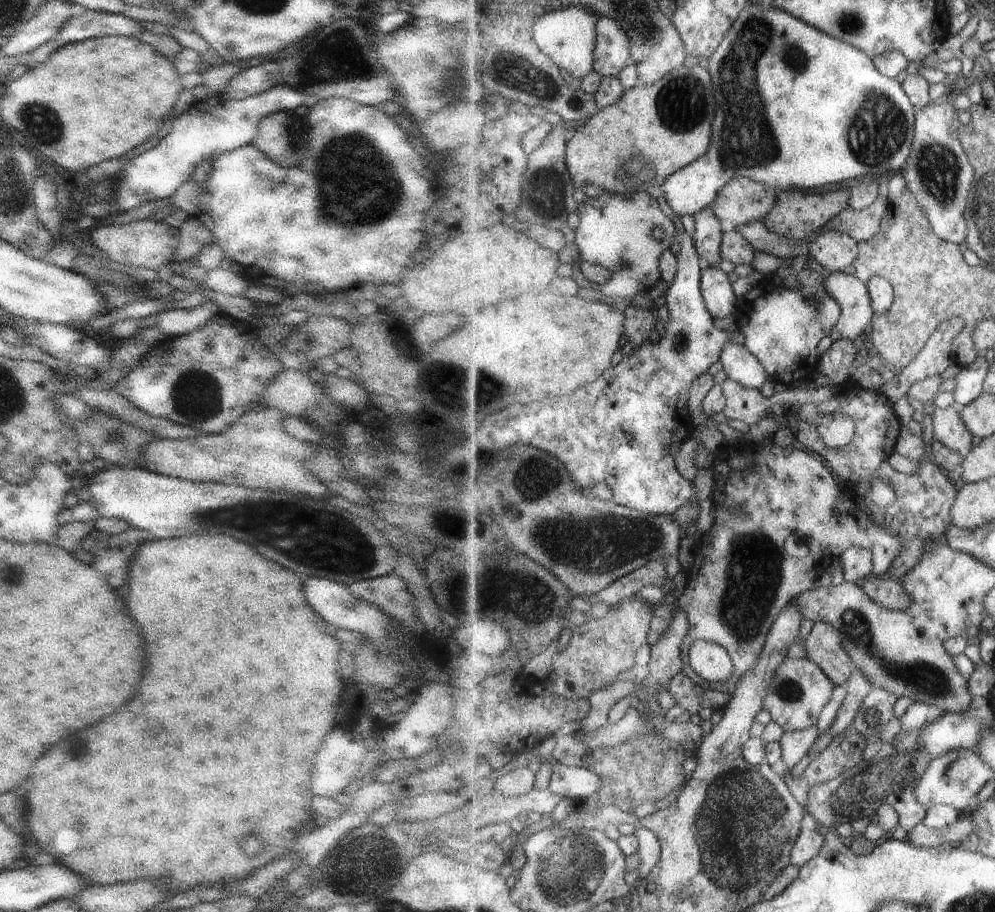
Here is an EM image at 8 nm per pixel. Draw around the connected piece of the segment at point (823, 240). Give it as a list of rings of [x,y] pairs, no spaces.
[[[839,231],[819,232],[818,237],[810,243],[808,250],[823,266],[824,272],[843,272],[849,264],[854,264],[859,256],[860,242]]]

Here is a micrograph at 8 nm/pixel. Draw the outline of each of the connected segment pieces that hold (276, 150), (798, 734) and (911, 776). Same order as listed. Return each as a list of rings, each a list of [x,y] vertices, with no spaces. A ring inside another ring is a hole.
[[[307,102],[297,108],[277,111],[262,118],[258,124],[257,134],[250,143],[281,168],[299,165],[308,153],[310,126],[307,124],[307,107],[309,106],[310,102]]]
[[[813,725],[802,731],[785,731],[778,740],[782,746],[782,760],[791,770],[797,766],[804,756],[812,750],[812,746],[820,737],[820,730]]]
[[[922,728],[901,731],[893,740],[883,742],[873,758],[861,761],[829,783],[813,785],[807,794],[806,808],[817,820],[818,827],[825,831],[835,828],[839,836],[849,840],[854,835],[850,822],[870,816],[882,804],[891,804],[897,809],[899,818],[905,820],[905,824],[899,823],[898,826],[905,831],[913,830],[923,823],[928,806],[917,800],[916,786],[935,757],[920,748]]]

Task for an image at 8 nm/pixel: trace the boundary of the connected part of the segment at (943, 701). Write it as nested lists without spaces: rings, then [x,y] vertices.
[[[844,580],[838,585],[811,588],[801,593],[792,604],[797,604],[805,619],[825,621],[840,630],[842,645],[852,658],[854,672],[860,670],[867,673],[876,688],[893,691],[899,696],[908,696],[917,703],[933,704],[941,709],[941,713],[960,713],[970,708],[973,697],[969,694],[967,677],[957,670],[954,657],[943,648],[943,640],[937,637],[927,638],[925,630],[911,624],[911,614],[907,611],[888,609],[873,602],[861,584],[851,584]]]

